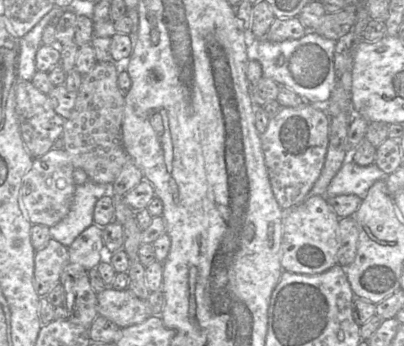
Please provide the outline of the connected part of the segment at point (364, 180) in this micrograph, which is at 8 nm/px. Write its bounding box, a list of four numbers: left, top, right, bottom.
[325,159,386,199]

